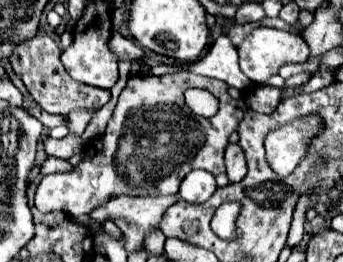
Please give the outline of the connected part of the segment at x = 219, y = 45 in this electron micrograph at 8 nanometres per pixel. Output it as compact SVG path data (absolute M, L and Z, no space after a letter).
M220 34L212 44L210 52L204 58L196 60L196 64L172 68L172 72L174 70L188 70L198 76L218 78L226 82L230 88L236 88L240 92L248 92L254 86L252 80L248 80L244 72L238 68L238 52L226 34Z

